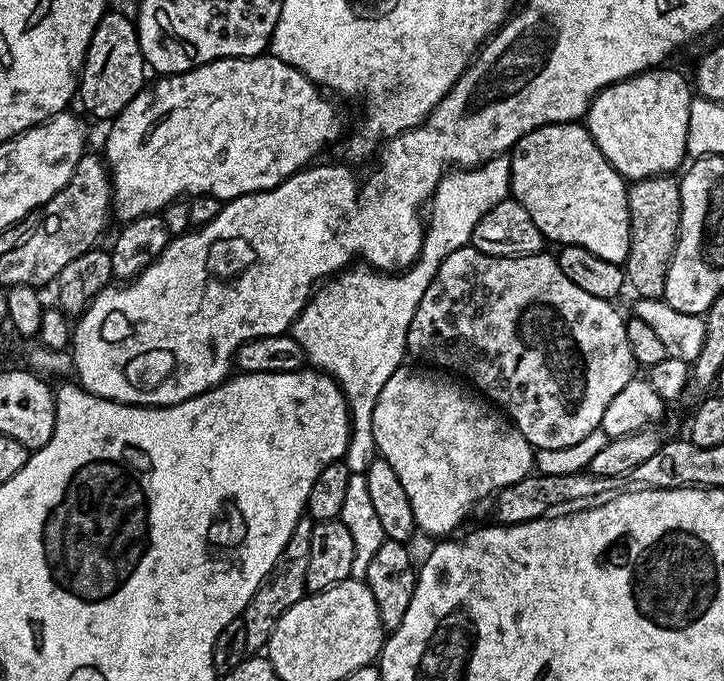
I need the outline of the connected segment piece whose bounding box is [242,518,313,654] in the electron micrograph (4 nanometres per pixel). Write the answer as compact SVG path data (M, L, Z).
M301 518L294 526L290 534L290 542L282 550L282 554L276 559L272 572L265 578L259 590L250 598L245 606L242 619L246 626L246 646L249 653L256 654L267 649L268 639L282 614L294 606L294 602L301 600L306 595L306 566L310 566L310 534L313 521Z

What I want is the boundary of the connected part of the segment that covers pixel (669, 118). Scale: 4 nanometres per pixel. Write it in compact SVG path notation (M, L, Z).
M657 66L603 88L588 107L588 133L610 166L614 166L625 181L635 182L675 173L675 168L680 163L683 165L688 156L688 107L692 104L694 92L689 77L687 80L682 73L668 67Z

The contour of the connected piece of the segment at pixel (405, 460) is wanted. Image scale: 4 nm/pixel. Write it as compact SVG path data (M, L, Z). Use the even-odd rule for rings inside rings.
M408 367L394 370L386 386L382 386L382 394L378 394L378 406L374 406L376 451L390 462L390 466L394 466L394 474L398 474L402 481L406 498L410 498L410 506L414 510L417 529L428 536L448 538L475 510L479 500L495 497L503 488L533 471L534 449L503 411L497 410L483 395L477 394L455 375L427 367Z

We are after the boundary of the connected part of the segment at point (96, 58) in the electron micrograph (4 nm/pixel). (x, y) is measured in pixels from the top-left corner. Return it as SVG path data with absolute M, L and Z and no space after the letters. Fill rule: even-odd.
M105 11L104 17L98 22L78 77L78 100L84 103L90 115L105 122L115 118L146 84L146 65L133 17L112 11Z

